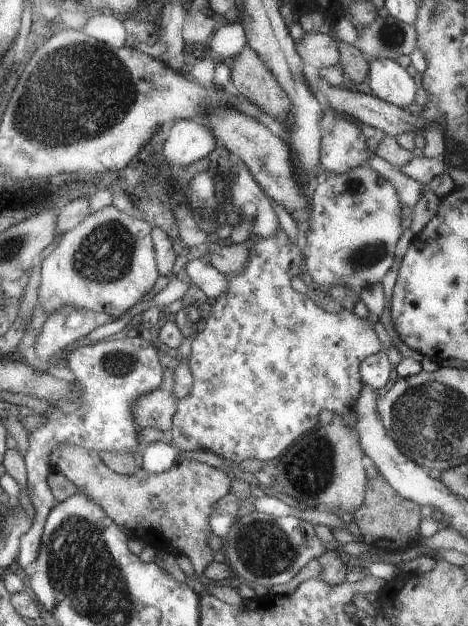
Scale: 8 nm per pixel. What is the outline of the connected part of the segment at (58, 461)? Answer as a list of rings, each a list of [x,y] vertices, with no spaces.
[[[65,443],[49,453],[49,471],[63,473],[79,488],[79,491],[83,491],[89,499],[93,499],[99,507],[103,507],[103,511],[130,537],[142,539],[145,543],[166,552],[186,555],[198,579],[204,575],[205,567],[213,562],[215,552],[208,545],[209,537],[213,534],[209,525],[209,515],[215,509],[215,503],[231,492],[232,486],[232,480],[223,470],[194,459],[178,458],[171,469],[161,473],[147,473],[141,468],[133,475],[123,475],[109,469],[98,452]]]

